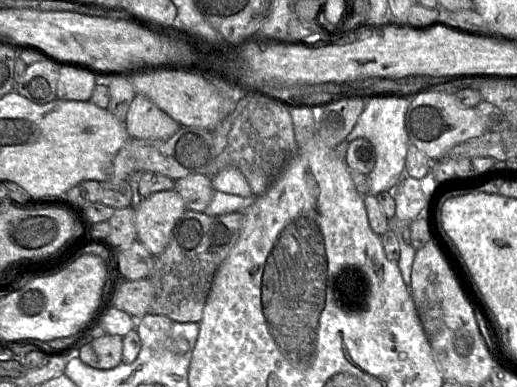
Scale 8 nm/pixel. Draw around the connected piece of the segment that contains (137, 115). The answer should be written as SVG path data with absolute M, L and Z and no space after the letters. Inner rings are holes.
M136 94L127 112L125 127L129 138L168 139L181 125L147 97Z

